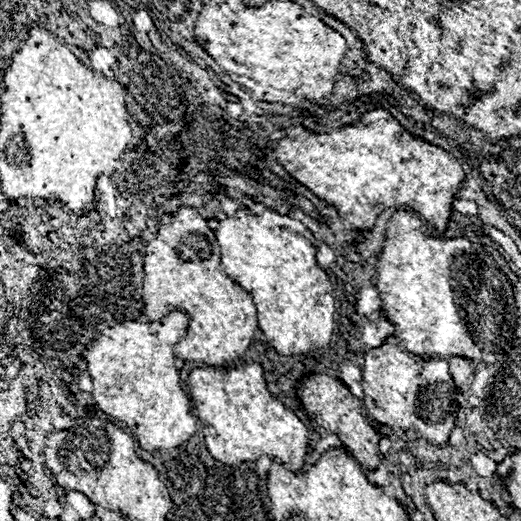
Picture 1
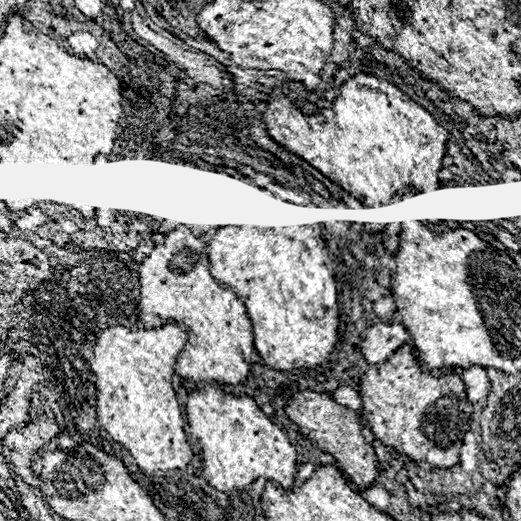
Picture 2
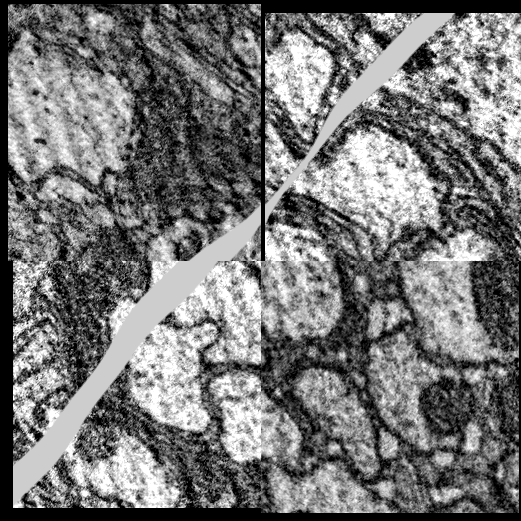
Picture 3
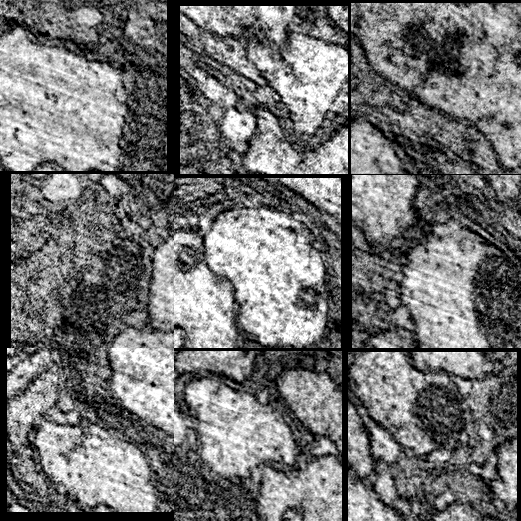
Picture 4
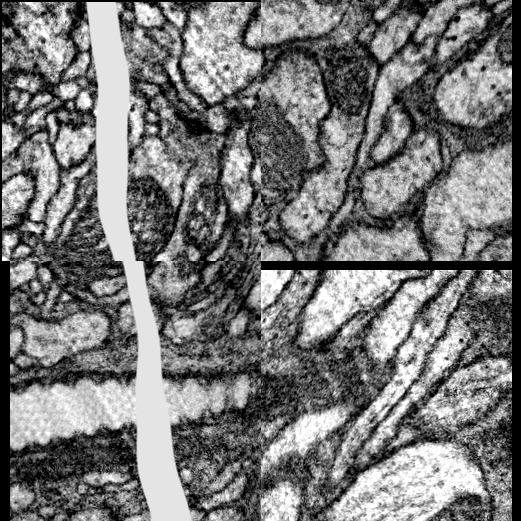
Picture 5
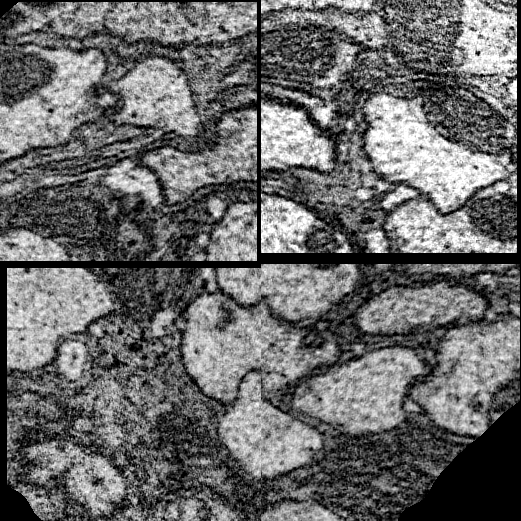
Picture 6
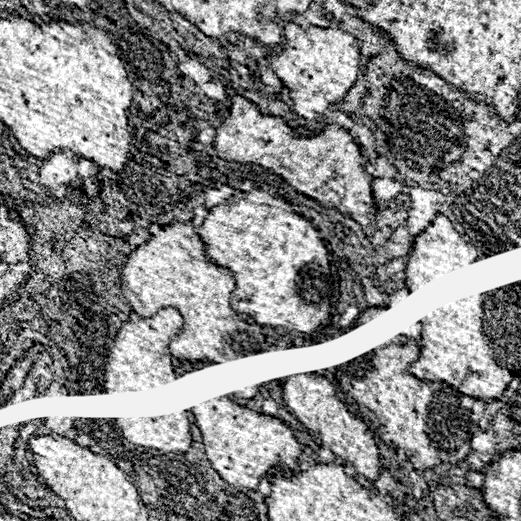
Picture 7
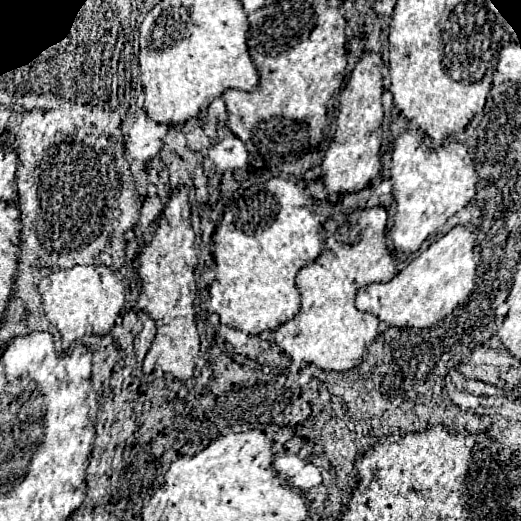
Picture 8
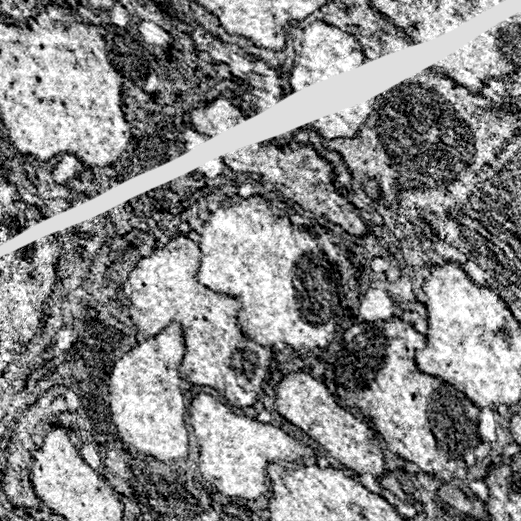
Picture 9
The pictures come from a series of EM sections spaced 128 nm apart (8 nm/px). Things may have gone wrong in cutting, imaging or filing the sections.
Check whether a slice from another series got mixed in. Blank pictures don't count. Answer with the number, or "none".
5

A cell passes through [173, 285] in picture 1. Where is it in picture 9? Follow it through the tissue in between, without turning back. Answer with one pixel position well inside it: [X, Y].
[163, 288]

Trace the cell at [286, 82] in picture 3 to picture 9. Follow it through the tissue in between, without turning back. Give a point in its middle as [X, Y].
[327, 62]

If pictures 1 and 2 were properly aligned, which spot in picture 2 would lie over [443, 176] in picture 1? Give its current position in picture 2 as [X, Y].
[439, 147]

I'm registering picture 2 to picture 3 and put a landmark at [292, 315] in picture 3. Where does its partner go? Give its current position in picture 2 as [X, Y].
[278, 337]

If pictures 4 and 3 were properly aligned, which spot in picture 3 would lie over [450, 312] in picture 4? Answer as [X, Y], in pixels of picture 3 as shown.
[453, 303]

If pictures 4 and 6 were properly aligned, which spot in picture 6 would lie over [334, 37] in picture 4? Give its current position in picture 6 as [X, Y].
[136, 59]

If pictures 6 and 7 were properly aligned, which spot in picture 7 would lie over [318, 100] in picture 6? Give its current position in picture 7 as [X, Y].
[406, 173]

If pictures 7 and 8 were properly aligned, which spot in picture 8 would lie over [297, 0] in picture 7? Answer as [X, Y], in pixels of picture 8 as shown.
[35, 360]

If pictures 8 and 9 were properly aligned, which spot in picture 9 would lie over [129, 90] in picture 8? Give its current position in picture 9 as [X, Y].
[473, 248]

